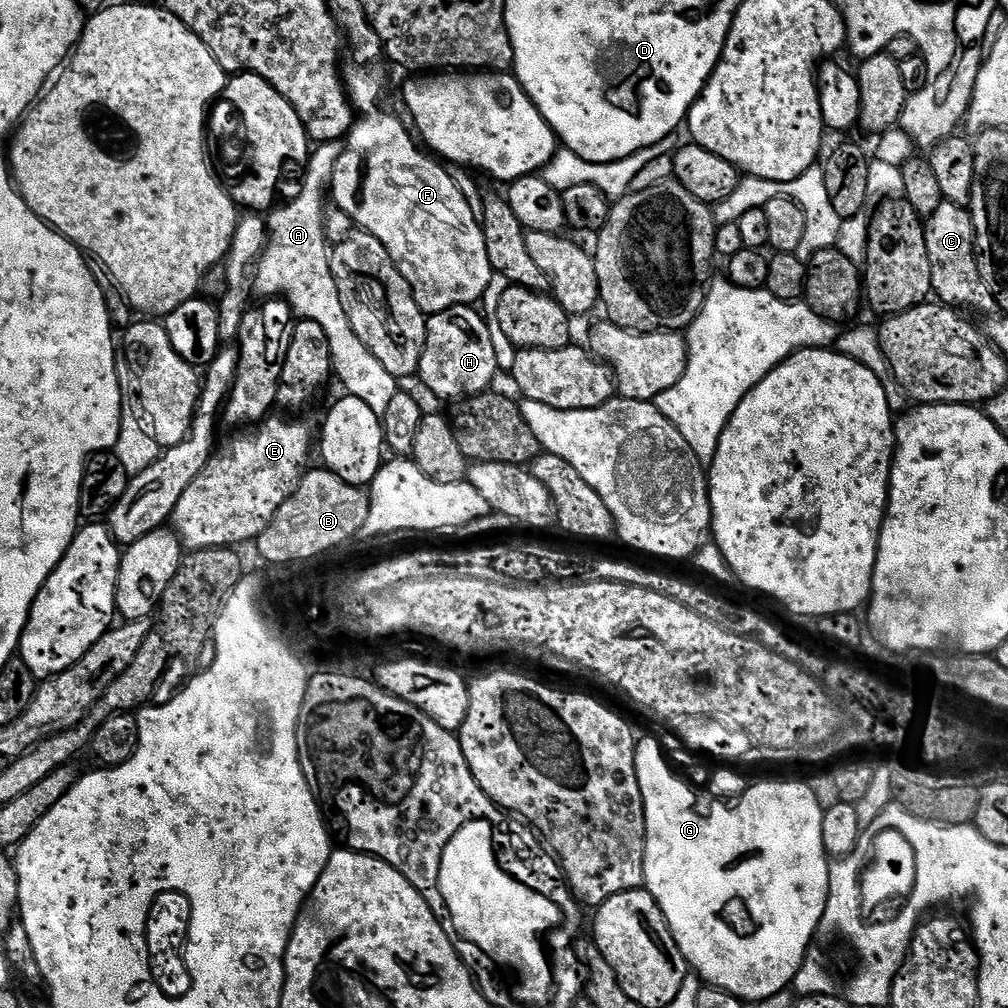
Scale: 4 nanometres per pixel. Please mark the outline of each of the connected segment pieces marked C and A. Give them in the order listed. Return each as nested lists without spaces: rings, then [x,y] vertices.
[[[943,203],[938,206],[938,210],[934,210],[932,216],[927,217],[924,233],[926,234],[926,254],[930,258],[930,278],[932,279],[932,291],[934,293],[935,299],[939,303],[947,304],[957,310],[965,310],[964,308],[969,308],[972,312],[988,312],[984,314],[992,314],[997,311],[996,299],[994,294],[990,294],[990,290],[986,286],[986,282],[982,282],[982,274],[978,270],[978,262],[976,261],[976,231],[972,225],[972,214],[971,211],[963,204],[950,204]]]
[[[313,151],[309,155],[306,171],[308,173],[304,176],[304,189],[297,194],[296,200],[290,201],[285,208],[273,207],[267,213],[266,221],[270,231],[267,233],[267,244],[264,251],[255,263],[254,292],[257,297],[260,295],[260,298],[285,300],[299,319],[318,322],[318,326],[322,326],[322,330],[326,330],[326,338],[330,338],[332,370],[335,379],[340,379],[340,384],[344,387],[343,391],[354,398],[362,398],[362,402],[366,402],[366,406],[370,406],[370,410],[374,410],[374,414],[383,418],[388,403],[393,400],[394,394],[398,390],[398,378],[387,372],[382,366],[382,362],[378,362],[378,358],[374,358],[374,354],[370,354],[370,350],[364,345],[362,338],[358,338],[358,334],[354,334],[354,326],[350,322],[350,318],[346,318],[346,310],[342,306],[342,298],[338,294],[338,286],[334,282],[332,273],[332,258],[326,231],[326,207],[324,208],[324,200],[326,204],[325,188],[329,183],[330,176],[326,171],[326,164],[324,168],[322,153]]]

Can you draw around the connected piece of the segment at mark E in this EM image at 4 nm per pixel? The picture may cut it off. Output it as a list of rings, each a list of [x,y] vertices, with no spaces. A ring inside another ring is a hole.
[[[269,415],[251,430],[233,435],[236,437],[213,455],[202,474],[190,482],[186,494],[178,498],[178,506],[172,511],[170,524],[185,549],[227,548],[240,546],[236,544],[244,544],[247,540],[255,541],[266,530],[266,526],[270,526],[274,514],[278,514],[280,507],[296,493],[309,467],[308,451],[311,448],[313,451],[314,436],[308,433],[306,425],[295,424],[276,415]]]

